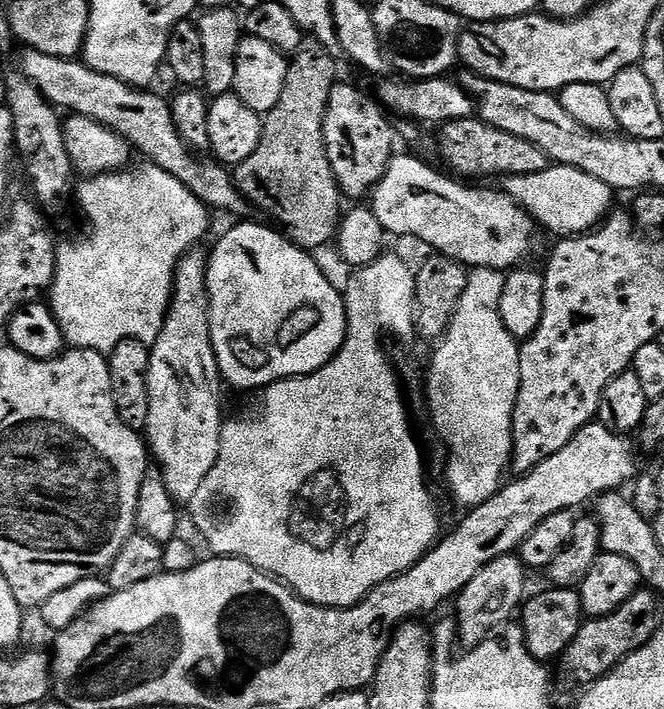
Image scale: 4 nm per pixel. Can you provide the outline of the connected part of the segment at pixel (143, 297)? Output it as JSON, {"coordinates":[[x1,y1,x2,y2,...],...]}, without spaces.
{"coordinates":[[148,162,143,165,145,168,136,168,133,172,124,172,128,170,109,170,103,174,93,175,91,178,84,178,78,184,78,208,84,211,86,219,92,223,92,233,85,240,80,240,77,244,61,243,56,249,56,273,52,279,50,289,50,307,58,326,62,330,65,341,72,348,93,348,96,352,105,354,114,350,118,342,123,340,141,340,143,344,151,346,158,338,158,334,164,325,164,316,168,313,168,303,172,300,172,283,178,262,197,247,196,244,208,232,209,209,205,208,204,203,198,199,178,178,166,174,166,170,157,168,155,164]]}

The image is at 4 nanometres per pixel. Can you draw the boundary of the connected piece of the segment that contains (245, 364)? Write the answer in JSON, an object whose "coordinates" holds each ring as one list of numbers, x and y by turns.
{"coordinates":[[236,222,208,256,210,334,220,375,236,388,263,390,278,380,308,376,336,357,348,332,345,297,311,260,309,253,287,239,283,231,264,224]]}

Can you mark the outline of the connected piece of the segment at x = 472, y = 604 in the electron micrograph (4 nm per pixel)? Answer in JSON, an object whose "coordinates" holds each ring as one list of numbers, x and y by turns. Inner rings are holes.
{"coordinates":[[519,555,503,556,494,558,474,578,470,578,467,586,455,597,456,616,454,623,458,633,458,640,465,649,471,650,478,647,482,641,489,639,496,627,507,625,512,615,517,615,518,609,525,603,524,583,527,582,529,573],[500,624,500,625,499,625]]}

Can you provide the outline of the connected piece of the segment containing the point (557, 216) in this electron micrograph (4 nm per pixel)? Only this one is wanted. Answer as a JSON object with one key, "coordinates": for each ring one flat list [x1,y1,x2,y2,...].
{"coordinates":[[552,164,538,174,505,176,502,190,517,206,528,211,543,231,545,228,553,232,556,238,582,236,593,231,614,208,614,189,606,186,606,182,598,182,598,178,590,178,590,174,565,164]]}

